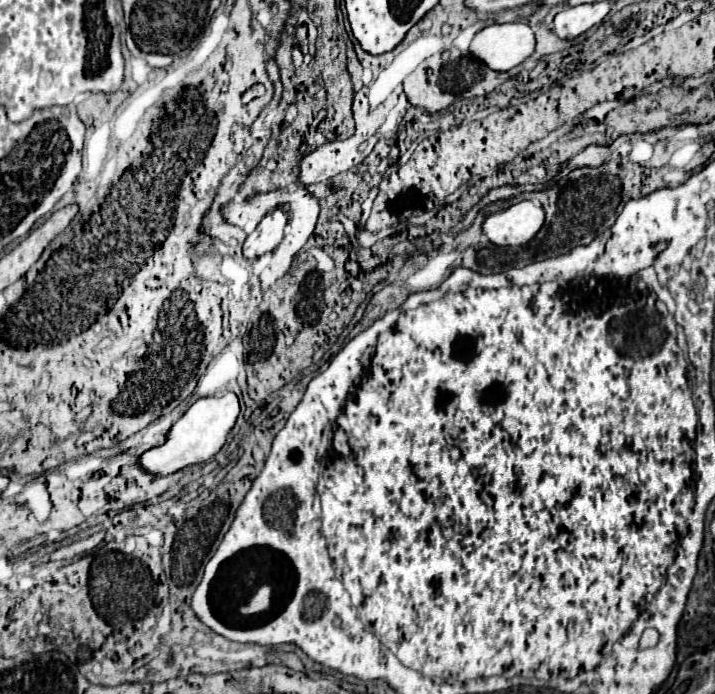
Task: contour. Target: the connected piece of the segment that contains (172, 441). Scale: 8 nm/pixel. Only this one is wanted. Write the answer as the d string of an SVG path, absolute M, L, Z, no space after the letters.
M228 393L224 397L202 397L198 399L168 431L168 441L160 447L154 447L146 451L140 457L140 463L146 471L156 475L170 475L178 469L184 469L194 463L206 463L210 461L224 445L226 435L236 423L236 417L240 413L240 403L234 393Z

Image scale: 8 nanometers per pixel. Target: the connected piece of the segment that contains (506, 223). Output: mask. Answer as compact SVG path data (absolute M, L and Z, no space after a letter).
M520 201L508 209L488 215L482 223L482 233L494 245L524 245L542 227L544 211L536 201Z

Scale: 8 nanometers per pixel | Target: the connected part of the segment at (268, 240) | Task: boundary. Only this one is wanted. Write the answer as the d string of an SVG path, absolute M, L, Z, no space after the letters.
M276 207L272 213L268 213L260 225L248 235L248 239L244 241L244 255L248 259L256 259L260 255L264 255L270 249L276 249L278 243L282 241L282 231L288 223L288 215L284 211L284 207Z

